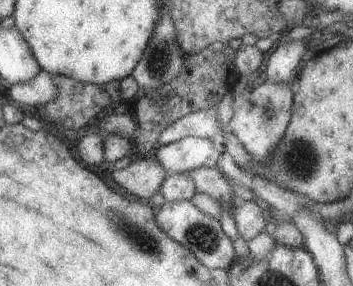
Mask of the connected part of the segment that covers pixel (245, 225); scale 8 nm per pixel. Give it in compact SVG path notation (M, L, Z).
M252 200L237 201L230 214L234 219L238 235L245 241L251 241L257 233L269 229L262 210Z

